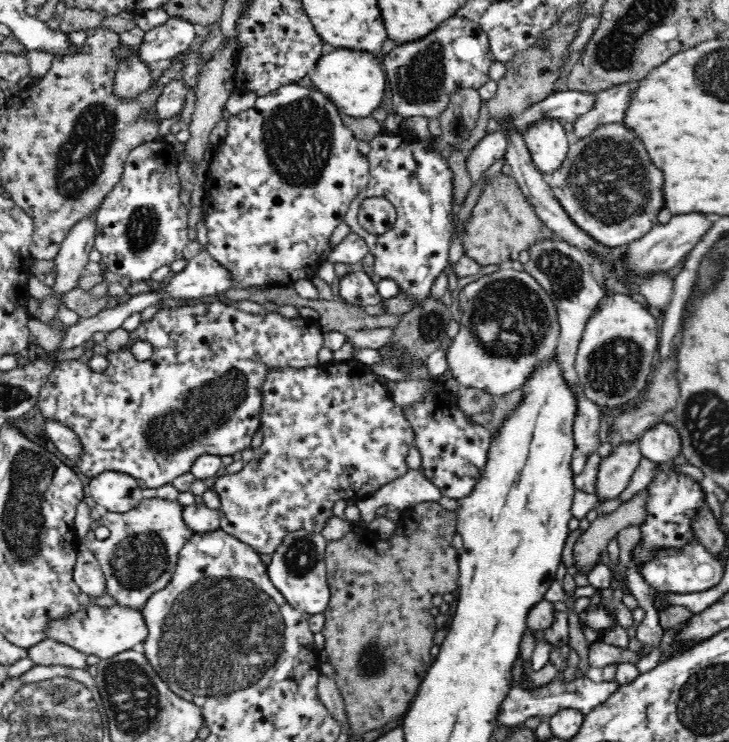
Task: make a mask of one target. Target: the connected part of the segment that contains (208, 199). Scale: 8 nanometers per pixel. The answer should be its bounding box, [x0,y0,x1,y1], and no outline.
[201,85,370,288]

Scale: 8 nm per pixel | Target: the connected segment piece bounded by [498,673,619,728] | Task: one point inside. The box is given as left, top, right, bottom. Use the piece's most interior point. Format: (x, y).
(582, 693)

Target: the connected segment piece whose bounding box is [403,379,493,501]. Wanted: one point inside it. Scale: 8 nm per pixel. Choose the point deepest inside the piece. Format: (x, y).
(454, 453)

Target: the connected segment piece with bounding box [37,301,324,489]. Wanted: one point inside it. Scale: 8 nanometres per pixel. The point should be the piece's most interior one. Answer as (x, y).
(200, 393)

